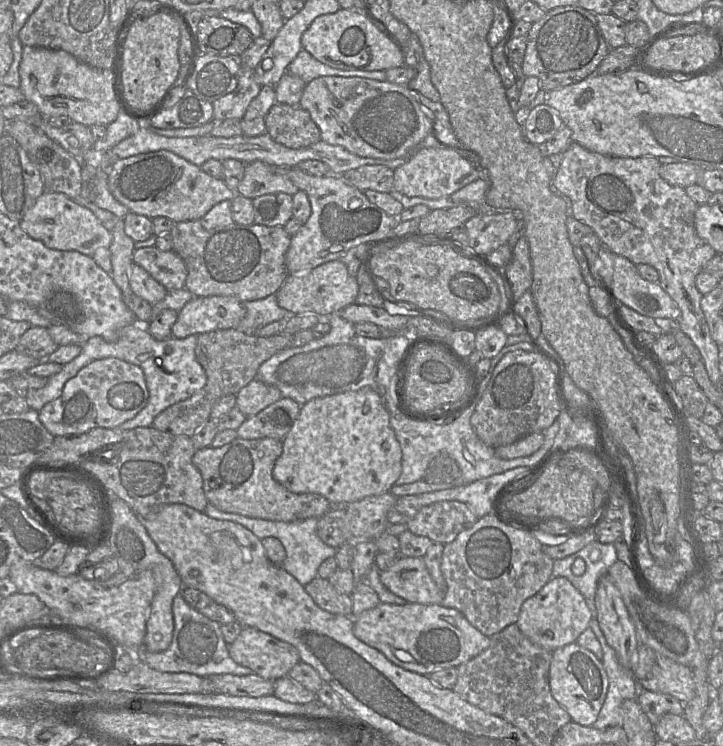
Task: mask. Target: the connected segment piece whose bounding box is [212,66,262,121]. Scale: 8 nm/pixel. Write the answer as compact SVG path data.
M240 66L237 87L231 93L215 100L213 105L213 119L241 120L250 102L259 94L261 85L255 81L255 70Z

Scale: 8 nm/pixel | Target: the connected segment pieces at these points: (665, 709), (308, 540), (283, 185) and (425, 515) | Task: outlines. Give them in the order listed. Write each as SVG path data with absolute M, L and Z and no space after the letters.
M641 689L637 701L653 726L665 714L683 715L684 712L684 703L669 694Z
M208 502L204 513L216 520L226 520L238 523L250 530L260 540L267 537L277 538L286 551L286 558L280 566L303 586L310 583L318 576L318 568L326 559L335 557L336 555L337 548L325 544L317 535L317 518L308 518L306 520L293 522L269 521L223 512L218 510L210 502Z
M262 161L246 164L237 193L249 199L280 192L291 196L296 194L298 187L288 178L273 172L273 167Z
M441 501L423 506L406 526L415 535L445 545L454 541L460 532L471 528L478 519L462 502Z

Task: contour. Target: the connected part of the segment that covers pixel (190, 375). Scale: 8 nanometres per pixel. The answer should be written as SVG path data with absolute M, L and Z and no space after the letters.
M140 323L124 327L114 342L105 341L100 336L93 336L83 342L81 352L76 358L64 364L59 373L48 378L44 387L30 389L23 396L30 409L40 411L47 403L61 395L65 383L75 377L84 366L94 360L118 358L142 369L149 391L147 405L136 416L125 421L118 428L121 431L127 431L137 427L149 427L153 425L156 416L166 408L190 398L206 385L207 375L195 356L197 338L198 335L191 335L182 339L171 336L165 340L156 340L147 331L145 325Z

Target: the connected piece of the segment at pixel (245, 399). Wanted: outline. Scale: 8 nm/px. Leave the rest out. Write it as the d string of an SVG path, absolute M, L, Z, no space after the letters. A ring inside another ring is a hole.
M255 378L236 394L236 406L248 418L281 398L282 394L277 387Z

